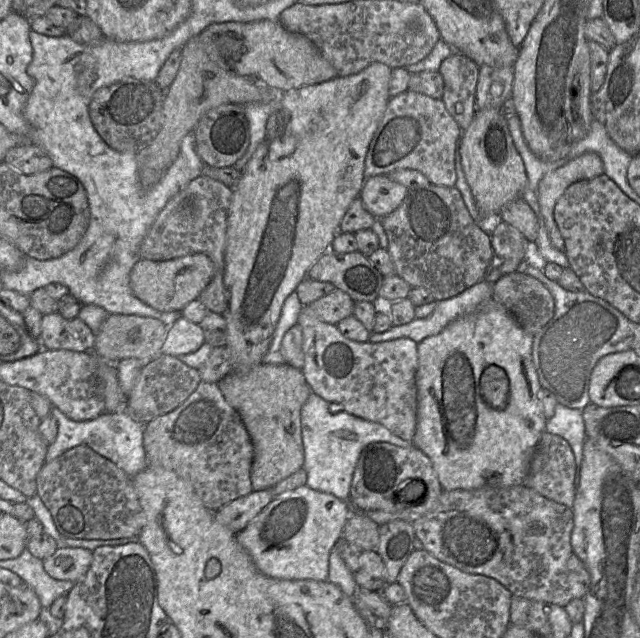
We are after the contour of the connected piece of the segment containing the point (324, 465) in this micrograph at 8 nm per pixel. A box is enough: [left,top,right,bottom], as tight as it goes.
[301,391,413,501]

